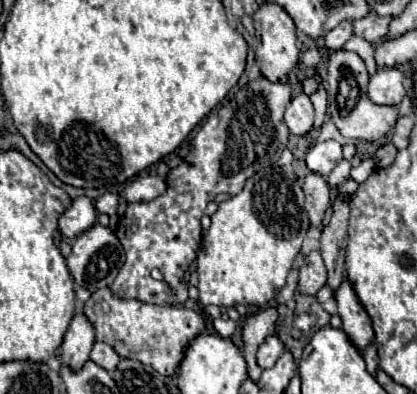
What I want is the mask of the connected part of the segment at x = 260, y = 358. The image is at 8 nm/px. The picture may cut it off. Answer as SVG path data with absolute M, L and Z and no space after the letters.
M267 336L267 340L259 346L259 350L257 350L257 364L259 364L259 368L261 370L267 370L267 368L271 368L275 362L277 362L277 358L283 354L283 344L279 342L279 338L277 336Z

